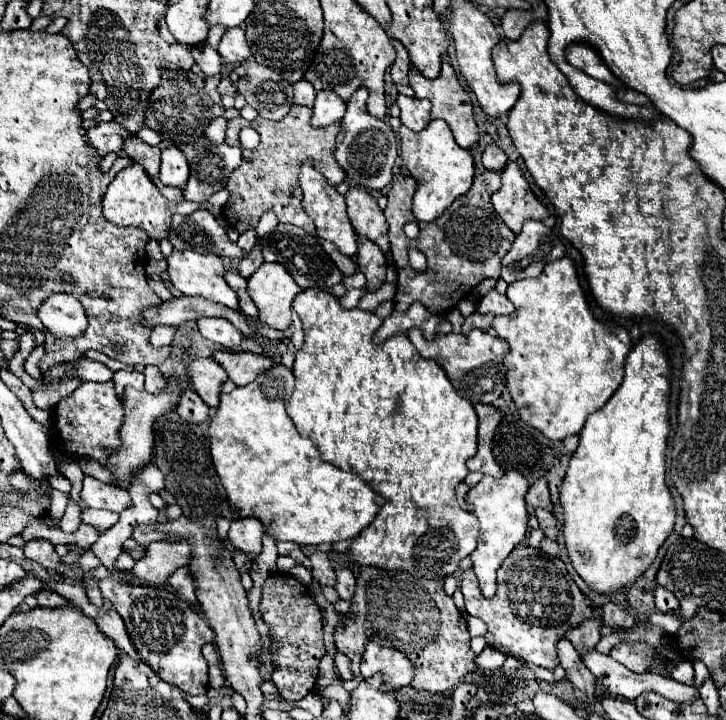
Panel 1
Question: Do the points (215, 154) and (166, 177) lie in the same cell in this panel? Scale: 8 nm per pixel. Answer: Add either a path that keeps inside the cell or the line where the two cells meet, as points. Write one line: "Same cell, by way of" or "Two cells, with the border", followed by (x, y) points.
Two cells, with the border (178, 145), (179, 150), (186, 156), (190, 168), (190, 176), (188, 177), (188, 182), (186, 183), (186, 186), (184, 188), (181, 188)

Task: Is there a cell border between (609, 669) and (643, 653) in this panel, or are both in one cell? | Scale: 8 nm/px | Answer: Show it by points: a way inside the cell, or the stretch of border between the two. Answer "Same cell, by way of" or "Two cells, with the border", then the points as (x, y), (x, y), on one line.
Two cells, with the border (610, 654), (618, 663), (621, 663), (625, 668), (628, 668), (630, 671), (633, 671), (634, 673), (647, 673), (649, 670), (652, 669)

